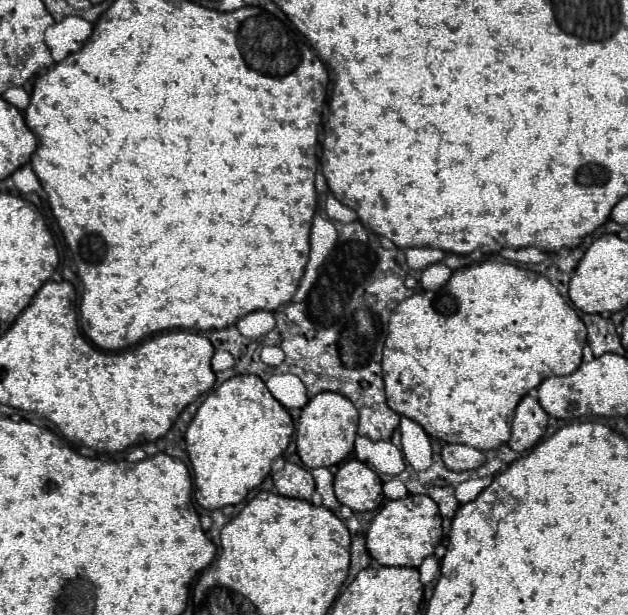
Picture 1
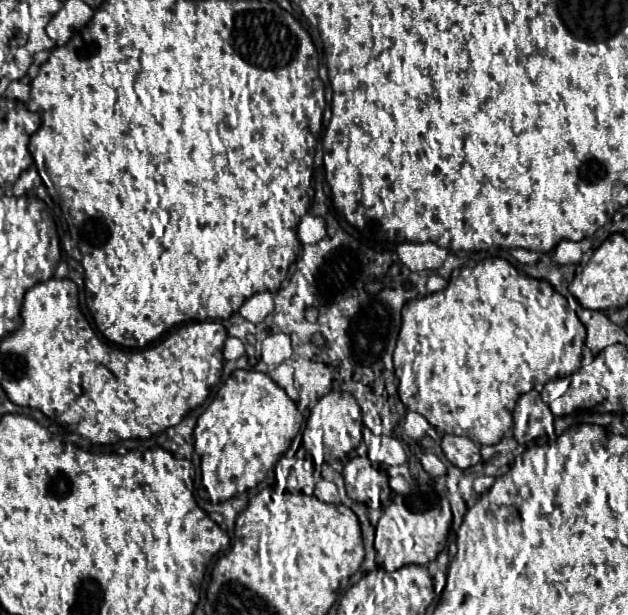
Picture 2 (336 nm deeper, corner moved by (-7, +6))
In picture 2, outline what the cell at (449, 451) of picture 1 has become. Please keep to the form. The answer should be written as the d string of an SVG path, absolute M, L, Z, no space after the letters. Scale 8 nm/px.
M446 434L442 438L442 450L444 450L446 458L462 470L474 466L480 460L480 446L464 436Z

